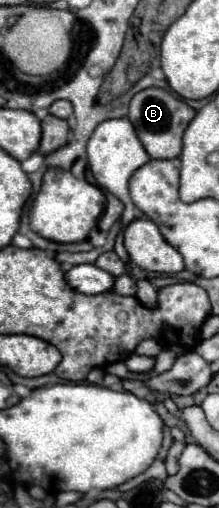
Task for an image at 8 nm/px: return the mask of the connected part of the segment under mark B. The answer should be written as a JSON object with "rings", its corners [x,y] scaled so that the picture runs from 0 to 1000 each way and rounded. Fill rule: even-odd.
{"rings":[[[685,171],[685,175],[658,175],[603,191],[584,234],[603,238],[630,274],[648,278],[667,301],[694,313],[795,313],[831,297],[831,262],[840,262],[877,222],[886,219],[868,219],[840,207],[840,199],[813,195],[804,187],[785,187],[749,175]]]}

